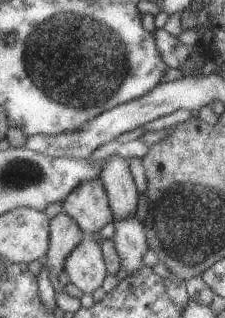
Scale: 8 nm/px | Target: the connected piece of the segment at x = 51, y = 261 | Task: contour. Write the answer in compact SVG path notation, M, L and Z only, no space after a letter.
M62 210L48 219L48 249L46 252L45 268L55 293L64 293L63 286L57 281L63 261L73 248L80 243L85 234L75 224L75 221Z

